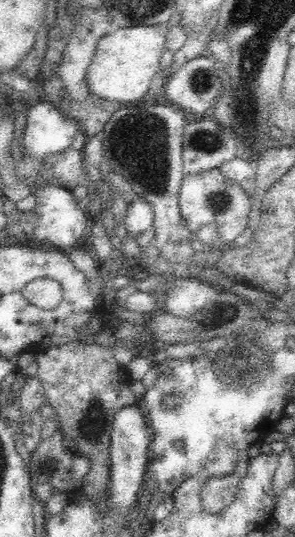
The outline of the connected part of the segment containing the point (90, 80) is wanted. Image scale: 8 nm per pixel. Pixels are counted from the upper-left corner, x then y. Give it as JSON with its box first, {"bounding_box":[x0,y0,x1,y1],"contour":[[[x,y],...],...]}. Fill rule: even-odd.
{"bounding_box":[86,24,169,102],"contour":[[[166,24],[159,26],[129,26],[115,28],[113,33],[102,36],[94,50],[91,64],[88,66],[86,83],[90,94],[102,100],[113,102],[137,102],[141,100],[153,76],[159,72],[159,63],[165,50],[165,36],[169,32]]]}

